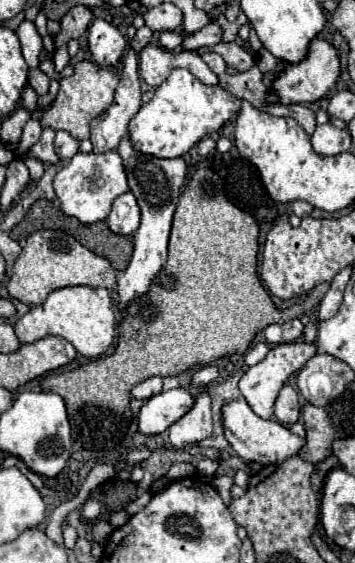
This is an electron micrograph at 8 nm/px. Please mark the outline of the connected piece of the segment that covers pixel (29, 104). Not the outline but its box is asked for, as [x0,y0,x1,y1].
[21,86,37,112]

